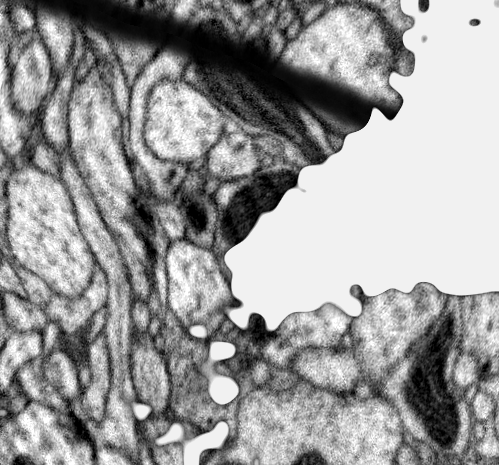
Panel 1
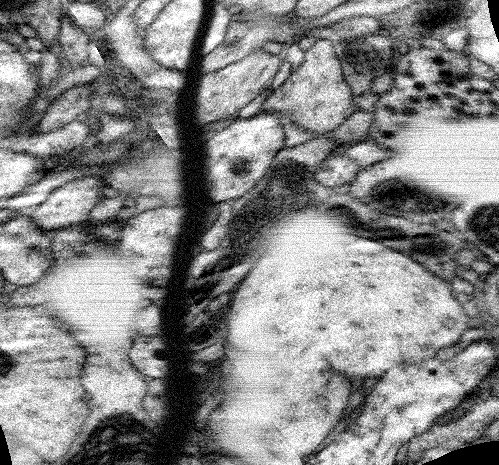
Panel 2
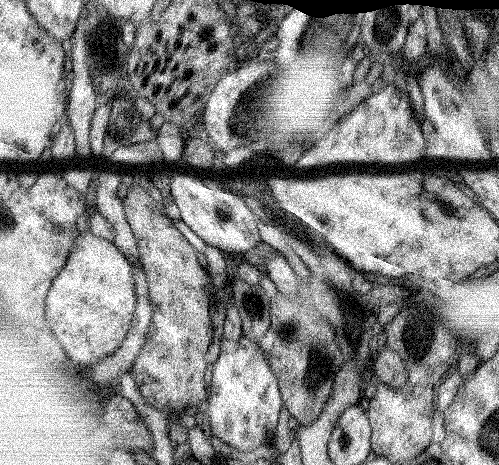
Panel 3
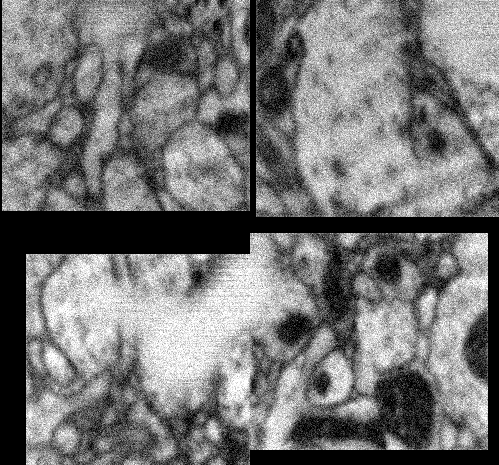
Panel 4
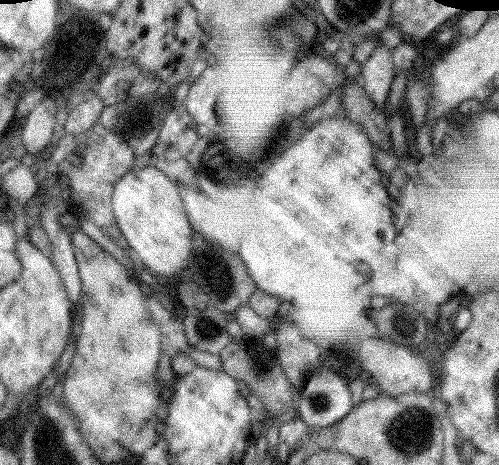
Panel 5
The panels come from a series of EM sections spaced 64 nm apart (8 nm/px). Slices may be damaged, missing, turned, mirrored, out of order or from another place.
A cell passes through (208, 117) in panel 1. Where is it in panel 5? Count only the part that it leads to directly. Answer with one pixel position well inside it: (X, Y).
(146, 207)

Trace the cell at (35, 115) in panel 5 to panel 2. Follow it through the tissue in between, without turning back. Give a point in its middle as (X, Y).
(317, 1)

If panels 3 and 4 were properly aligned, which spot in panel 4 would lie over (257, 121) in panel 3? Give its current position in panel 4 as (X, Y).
(265, 41)

